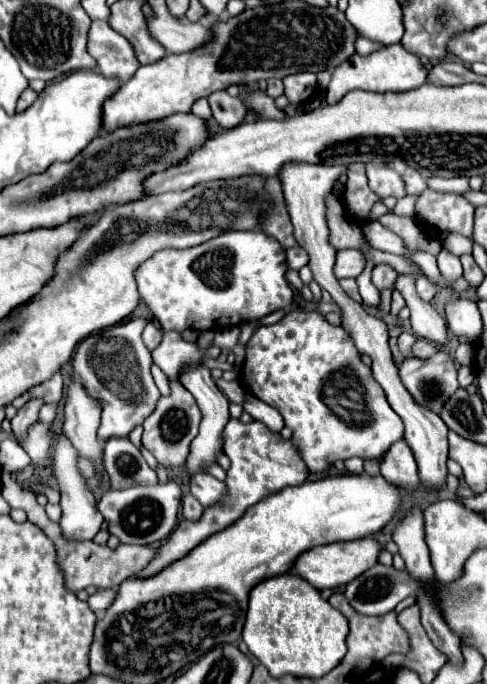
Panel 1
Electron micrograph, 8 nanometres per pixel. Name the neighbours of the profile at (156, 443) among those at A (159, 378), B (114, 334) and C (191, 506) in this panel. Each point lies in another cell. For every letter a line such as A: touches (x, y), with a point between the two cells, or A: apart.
A: touches (168, 389)
B: touches (152, 410)
C: apart

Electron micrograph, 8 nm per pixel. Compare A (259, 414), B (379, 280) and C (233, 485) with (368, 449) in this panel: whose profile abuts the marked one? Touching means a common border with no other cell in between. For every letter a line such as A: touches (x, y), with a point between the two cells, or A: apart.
A: touches (270, 405)
B: apart
C: touches (301, 455)

